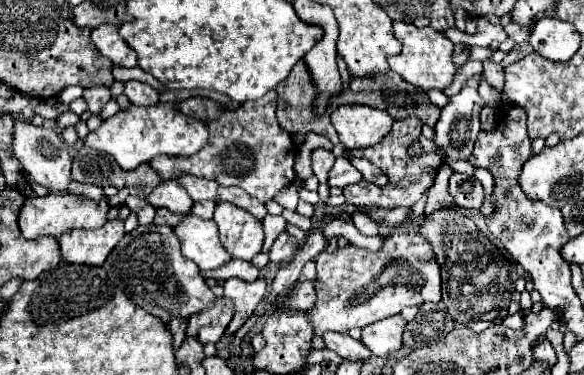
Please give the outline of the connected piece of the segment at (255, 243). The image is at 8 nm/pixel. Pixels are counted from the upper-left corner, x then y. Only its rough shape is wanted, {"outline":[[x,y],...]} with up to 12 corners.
{"outline":[[218,202],[214,222],[224,248],[252,260],[264,244],[258,218]]}

